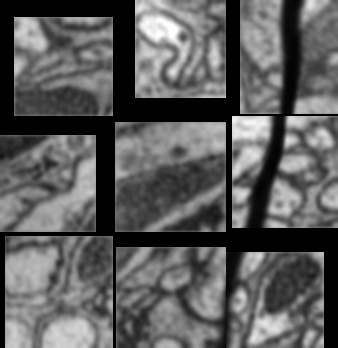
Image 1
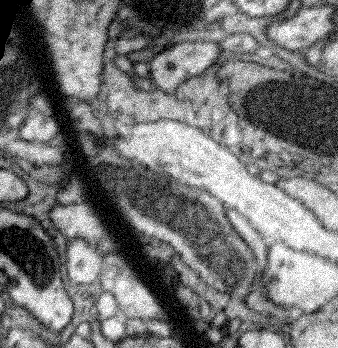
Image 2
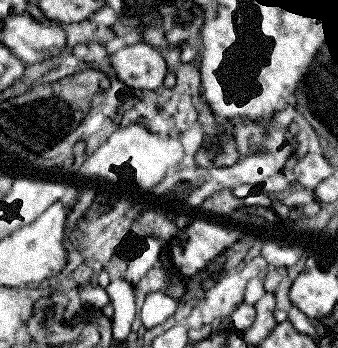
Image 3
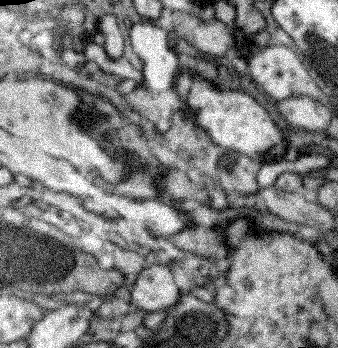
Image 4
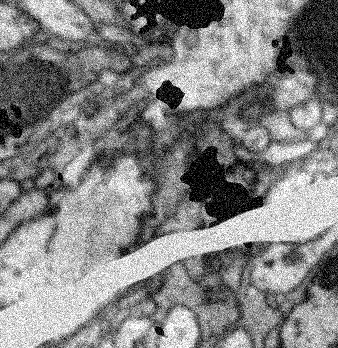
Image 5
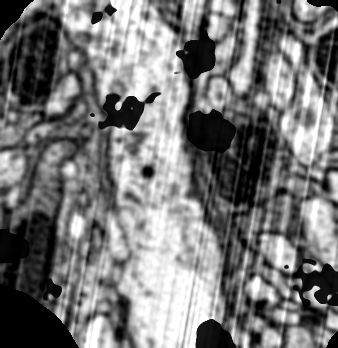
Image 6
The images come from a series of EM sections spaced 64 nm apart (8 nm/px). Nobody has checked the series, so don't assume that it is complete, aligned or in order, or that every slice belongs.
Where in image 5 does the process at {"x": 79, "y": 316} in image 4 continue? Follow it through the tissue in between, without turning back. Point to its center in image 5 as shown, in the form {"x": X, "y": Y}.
{"x": 57, "y": 16}

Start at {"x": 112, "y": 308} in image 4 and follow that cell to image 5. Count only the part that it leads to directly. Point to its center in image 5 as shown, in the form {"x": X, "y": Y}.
{"x": 112, "y": 33}

